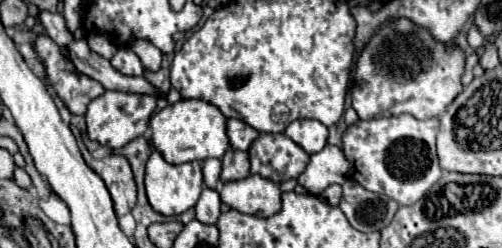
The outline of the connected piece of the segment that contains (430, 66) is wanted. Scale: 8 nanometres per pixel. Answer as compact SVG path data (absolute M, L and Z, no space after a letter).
M399 19L397 23L381 27L369 41L369 47L359 55L355 77L363 81L363 85L351 91L353 109L361 121L397 117L401 113L409 113L415 119L439 117L463 91L463 67L465 57L459 49L447 51L447 45L429 39L429 31L413 27L407 19Z

